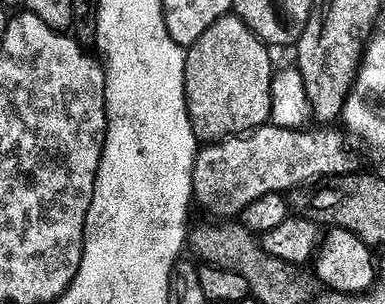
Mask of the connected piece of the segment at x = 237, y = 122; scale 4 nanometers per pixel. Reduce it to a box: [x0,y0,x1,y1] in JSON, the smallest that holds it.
[186,16,275,143]

